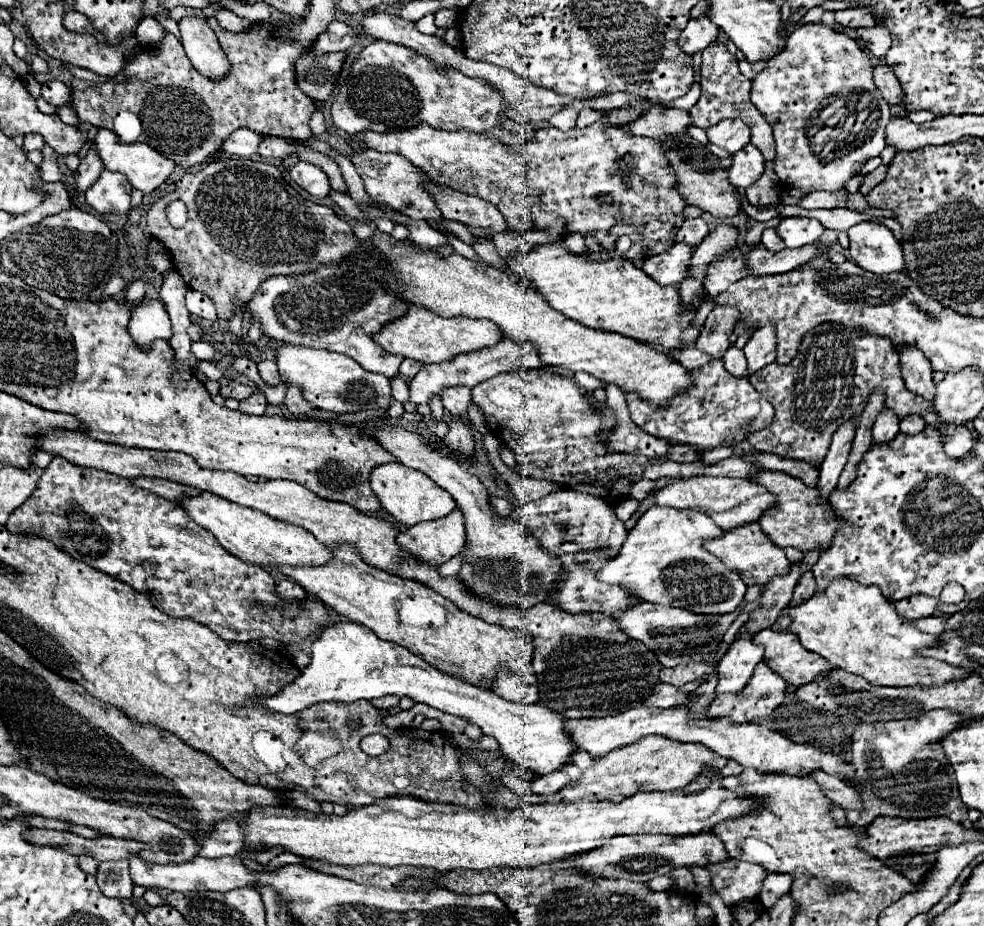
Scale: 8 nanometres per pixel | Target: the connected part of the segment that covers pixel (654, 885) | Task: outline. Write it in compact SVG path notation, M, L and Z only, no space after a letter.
M657 876L657 878L653 878L653 880L647 882L647 886L649 886L651 892L663 892L663 890L667 890L671 884L673 884L673 880L671 880L669 876Z

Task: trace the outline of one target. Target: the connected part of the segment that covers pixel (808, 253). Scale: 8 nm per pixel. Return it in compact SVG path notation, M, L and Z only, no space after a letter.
M807 244L807 246L795 248L795 250L785 248L781 252L769 252L767 248L753 246L743 256L747 260L749 274L763 276L763 274L783 274L783 272L789 272L789 270L805 264L813 256L823 254L823 252L825 252L823 244Z

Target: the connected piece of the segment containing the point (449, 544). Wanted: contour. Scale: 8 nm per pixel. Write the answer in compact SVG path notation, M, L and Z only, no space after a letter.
M455 508L443 518L429 520L429 522L419 522L413 528L407 528L401 536L399 542L417 558L421 558L427 564L439 566L447 562L451 556L455 556L463 544L463 528L465 528L465 518L461 508Z

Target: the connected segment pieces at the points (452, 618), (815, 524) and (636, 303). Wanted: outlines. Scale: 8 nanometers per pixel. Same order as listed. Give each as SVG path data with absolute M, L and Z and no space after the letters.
M339 544L331 548L331 554L333 558L325 566L279 566L279 572L299 582L309 594L323 600L327 606L337 610L341 616L347 616L351 622L371 628L383 640L391 640L399 646L409 648L413 654L427 660L431 666L439 668L445 674L463 676L463 680L469 684L477 686L481 678L495 678L499 664L509 666L513 672L533 672L533 664L531 664L533 642L525 632L489 624L477 616L463 612L451 600L447 600L445 596L439 596L439 592L427 588L425 584L417 584L417 580L401 578L401 576L383 572L367 564L361 558L359 550L351 544Z
M763 470L763 472L755 472L749 476L751 482L763 484L773 496L775 496L775 504L773 508L767 508L767 512L757 520L761 530L769 536L769 540L781 548L785 546L795 546L801 552L807 552L811 548L827 548L827 544L831 542L837 524L837 516L835 510L829 506L829 502L817 504L817 492L815 488L805 486L801 480L783 474L783 472L773 472L773 470Z
M565 242L539 244L533 252L511 256L507 270L531 280L533 290L539 292L555 310L583 326L595 330L619 332L639 342L659 344L663 350L683 348L681 332L693 320L691 306L683 310L679 304L677 286L661 286L653 282L641 268L623 256L611 260L593 260L567 250Z

